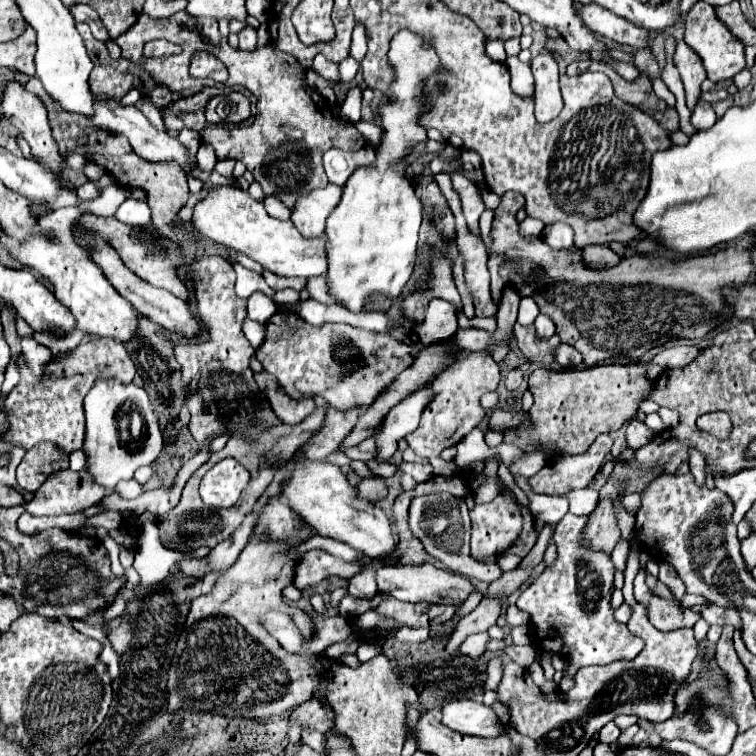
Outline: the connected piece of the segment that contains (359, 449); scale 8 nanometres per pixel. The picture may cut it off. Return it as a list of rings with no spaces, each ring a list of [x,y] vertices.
[[[371,438],[363,440],[361,444],[353,446],[353,448],[345,448],[345,456],[349,460],[363,460],[363,462],[369,462],[375,458],[375,442]]]

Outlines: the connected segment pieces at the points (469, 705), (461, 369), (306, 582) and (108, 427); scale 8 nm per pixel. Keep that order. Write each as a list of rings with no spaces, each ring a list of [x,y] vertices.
[[[471,698],[449,700],[441,708],[441,724],[467,736],[489,738],[501,734],[501,722],[495,712]]]
[[[471,352],[465,358],[459,358],[455,364],[451,364],[449,370],[443,370],[443,376],[439,376],[433,382],[435,398],[427,404],[421,416],[421,424],[415,432],[405,436],[409,448],[421,456],[427,458],[436,476],[453,478],[459,470],[454,462],[447,462],[439,458],[441,450],[455,446],[467,432],[471,432],[485,416],[485,410],[479,404],[479,398],[485,392],[493,392],[501,380],[501,370],[497,362],[491,356],[485,356],[481,352]]]
[[[309,550],[299,556],[297,568],[293,572],[293,586],[299,590],[315,588],[321,580],[329,576],[339,578],[351,578],[355,572],[359,572],[365,566],[365,562],[345,562],[341,558],[335,558],[327,554],[325,550]]]
[[[119,380],[95,382],[91,392],[85,396],[85,418],[87,418],[87,428],[85,428],[83,452],[87,456],[87,472],[93,476],[93,480],[97,480],[97,484],[101,484],[107,490],[113,490],[121,480],[131,480],[137,468],[153,464],[161,454],[163,436],[159,430],[159,422],[151,410],[147,392],[135,384],[123,384]]]

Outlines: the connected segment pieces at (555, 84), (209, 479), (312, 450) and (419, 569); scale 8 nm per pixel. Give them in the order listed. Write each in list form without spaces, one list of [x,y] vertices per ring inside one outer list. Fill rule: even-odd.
[[[541,54],[531,60],[535,76],[535,118],[539,122],[555,120],[563,110],[559,88],[559,70],[553,54]]]
[[[235,458],[219,460],[201,480],[201,498],[211,508],[231,508],[249,484],[251,472]]]
[[[329,408],[323,430],[313,440],[309,440],[305,446],[301,446],[305,456],[309,456],[311,460],[323,460],[327,454],[339,450],[345,436],[355,428],[357,418],[359,418],[357,414],[359,414],[357,410],[339,412],[335,408]]]
[[[433,564],[421,566],[379,566],[377,570],[377,586],[381,592],[391,594],[401,602],[431,602],[431,604],[459,604],[467,598],[475,586],[467,576],[439,570]]]

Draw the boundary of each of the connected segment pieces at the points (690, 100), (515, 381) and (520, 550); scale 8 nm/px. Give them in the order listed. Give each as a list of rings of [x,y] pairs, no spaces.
[[[679,40],[677,52],[675,52],[675,66],[679,68],[681,80],[685,84],[685,94],[687,94],[687,108],[693,110],[695,104],[701,98],[701,82],[707,78],[705,68],[701,64],[701,58],[683,42]]]
[[[517,369],[510,371],[505,379],[505,386],[508,391],[516,391],[523,381],[523,373]]]
[[[519,506],[521,508],[521,514],[523,514],[523,530],[521,530],[521,536],[517,540],[517,544],[513,544],[513,548],[505,548],[505,552],[501,552],[503,556],[505,554],[517,554],[521,558],[527,556],[527,552],[533,548],[535,544],[535,528],[533,528],[533,514],[529,512],[529,508],[525,506]]]

